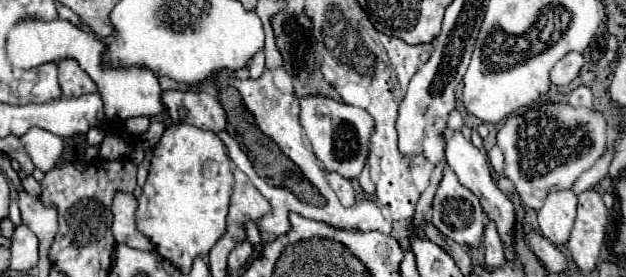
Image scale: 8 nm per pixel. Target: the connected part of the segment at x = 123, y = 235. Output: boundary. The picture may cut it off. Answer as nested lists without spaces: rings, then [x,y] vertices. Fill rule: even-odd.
[[[117,192],[113,198],[113,236],[117,242],[127,244],[129,248],[139,250],[155,250],[153,242],[143,236],[135,226],[135,210],[137,198],[133,194]]]

